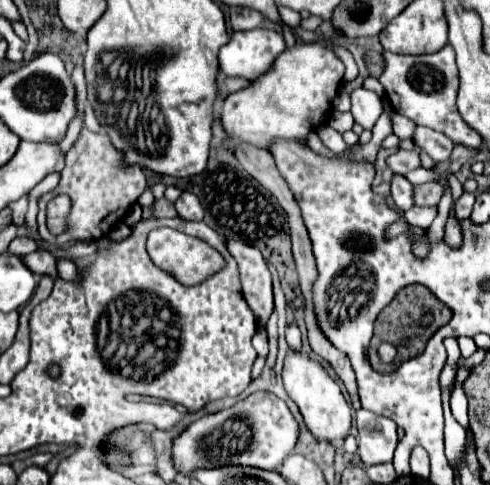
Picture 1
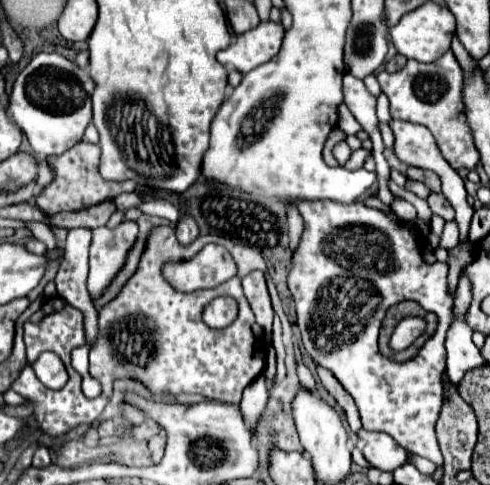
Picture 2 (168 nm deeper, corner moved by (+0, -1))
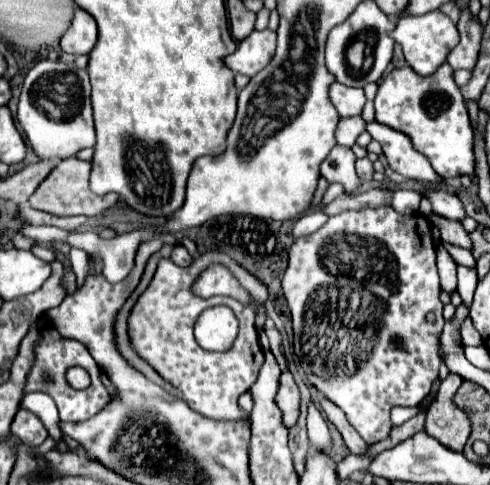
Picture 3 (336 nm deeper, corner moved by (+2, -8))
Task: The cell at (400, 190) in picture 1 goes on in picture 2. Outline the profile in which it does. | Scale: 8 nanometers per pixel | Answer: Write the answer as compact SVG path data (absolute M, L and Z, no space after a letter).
M396 199L396 201L392 203L392 211L394 211L400 219L404 219L404 221L412 221L412 219L416 217L416 209L414 209L408 201L404 201L404 199Z

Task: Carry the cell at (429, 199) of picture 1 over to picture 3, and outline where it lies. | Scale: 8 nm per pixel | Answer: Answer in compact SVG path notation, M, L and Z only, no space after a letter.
M434 212L428 214L428 220L440 230L440 236L442 236L444 242L450 242L450 244L456 244L456 246L462 246L462 248L470 250L468 234L466 234L466 230L462 228L460 222L456 222L456 220L444 220L442 216L436 216Z

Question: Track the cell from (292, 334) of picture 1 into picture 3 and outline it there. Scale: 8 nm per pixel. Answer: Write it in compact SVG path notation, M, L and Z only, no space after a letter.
M314 402L308 404L308 438L310 438L310 448L316 450L326 450L330 446L330 432L326 426L324 416L320 410L314 406Z

